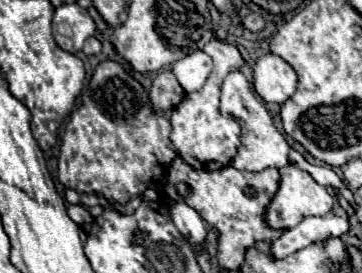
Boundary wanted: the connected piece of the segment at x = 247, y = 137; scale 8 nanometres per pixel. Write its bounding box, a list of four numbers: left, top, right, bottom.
[221,72,289,172]

